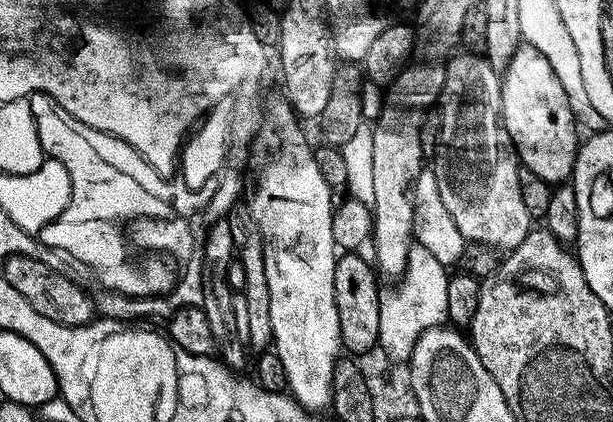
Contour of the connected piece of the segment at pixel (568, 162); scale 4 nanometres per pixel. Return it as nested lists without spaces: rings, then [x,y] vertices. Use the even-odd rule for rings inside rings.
[[[524,44],[502,75],[504,84],[504,126],[510,132],[520,161],[534,176],[553,184],[564,184],[576,170],[578,123],[572,114],[566,88],[554,76],[550,60]]]

